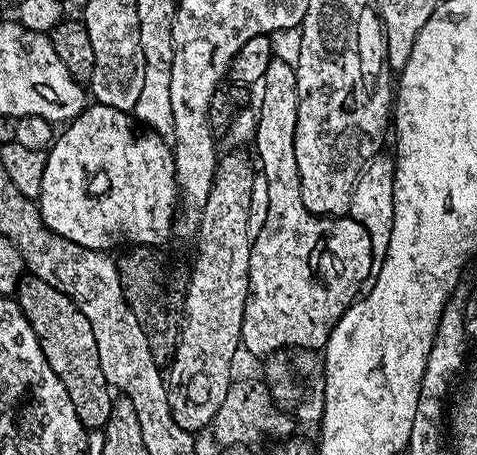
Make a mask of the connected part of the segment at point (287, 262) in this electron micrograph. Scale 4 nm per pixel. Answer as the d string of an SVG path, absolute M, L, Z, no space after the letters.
M273 59L270 67L266 67L263 89L264 94L261 97L259 94L258 97L254 146L256 145L255 156L258 158L259 172L266 179L266 191L270 195L270 203L266 207L266 223L262 223L262 231L258 231L258 235L252 238L248 272L248 306L242 323L243 348L249 349L254 356L260 357L259 359L267 358L280 349L289 347L323 350L338 319L342 319L342 315L351 307L353 301L361 296L366 282L374 273L370 235L366 227L362 227L362 223L347 215L317 217L308 210L306 203L302 203L298 159L294 159L298 91L293 62Z

